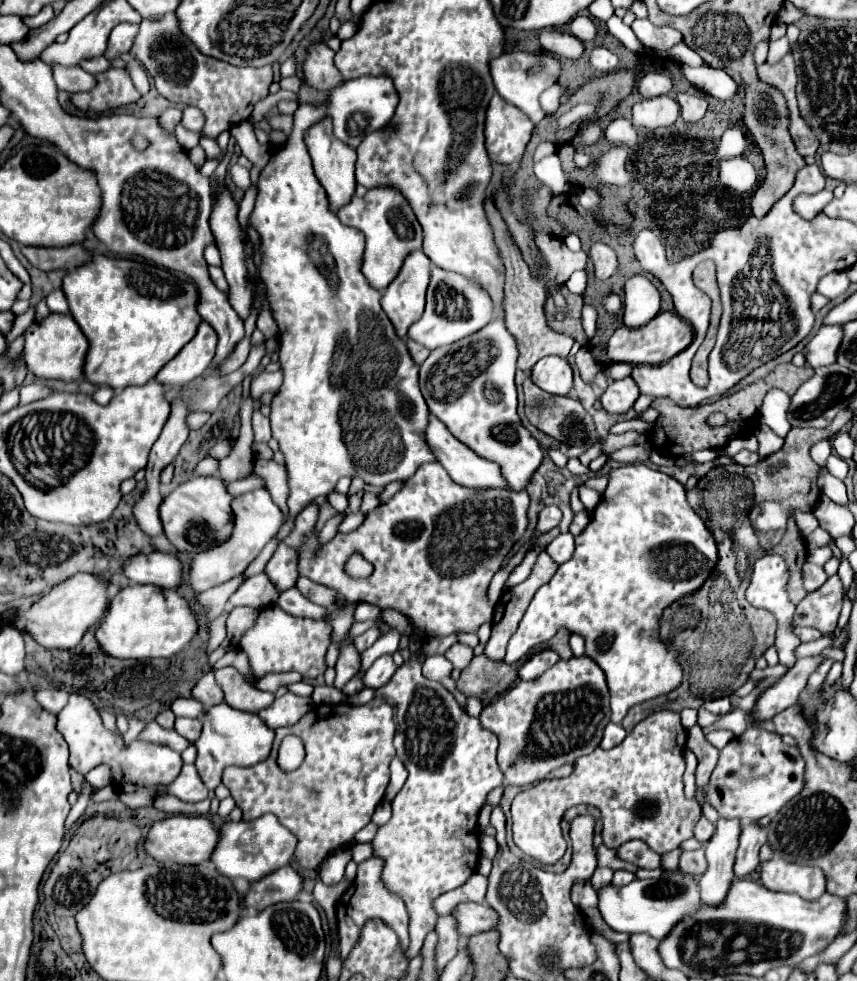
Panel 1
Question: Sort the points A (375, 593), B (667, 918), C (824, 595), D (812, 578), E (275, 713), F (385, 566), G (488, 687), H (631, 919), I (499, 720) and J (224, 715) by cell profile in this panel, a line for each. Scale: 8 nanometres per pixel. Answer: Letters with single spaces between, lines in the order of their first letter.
A F
B H
C
D
E
G
I
J

